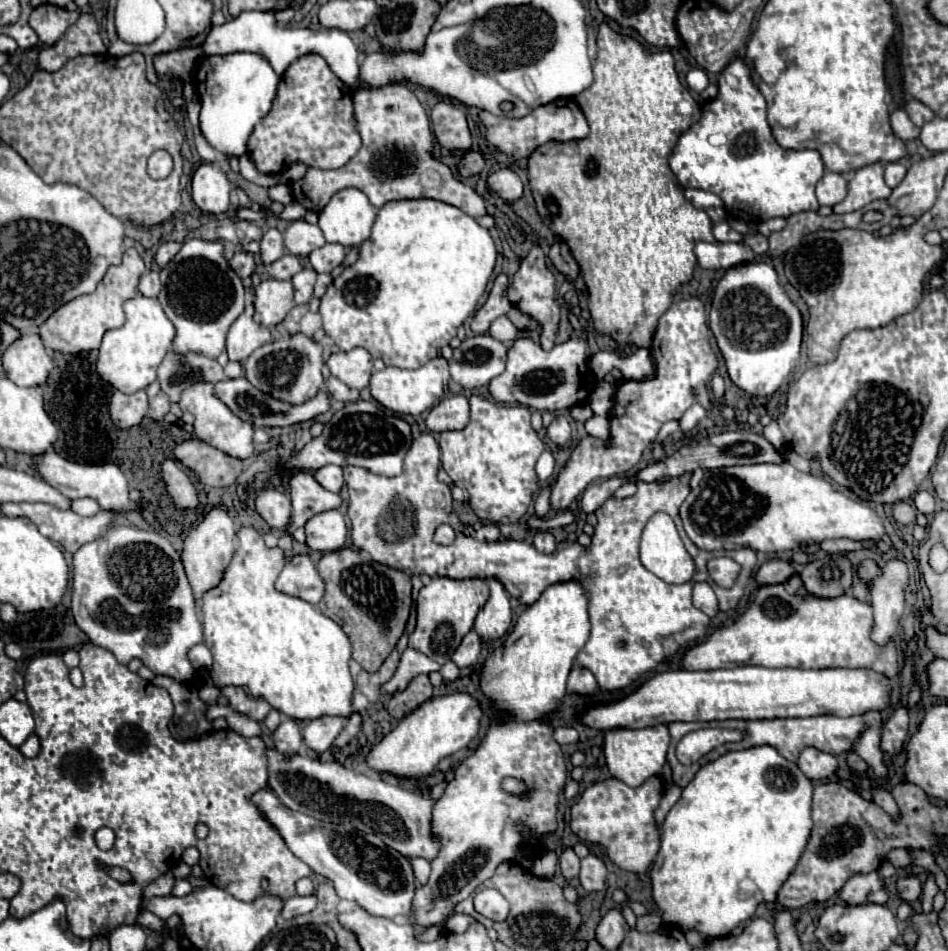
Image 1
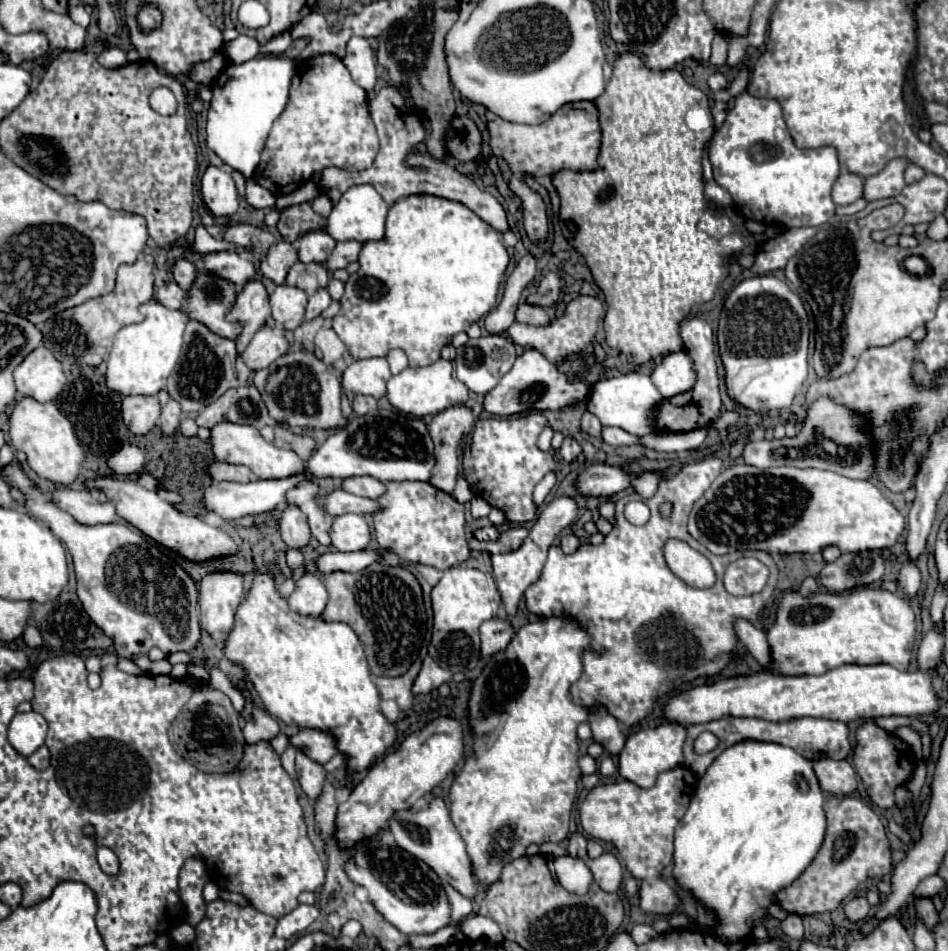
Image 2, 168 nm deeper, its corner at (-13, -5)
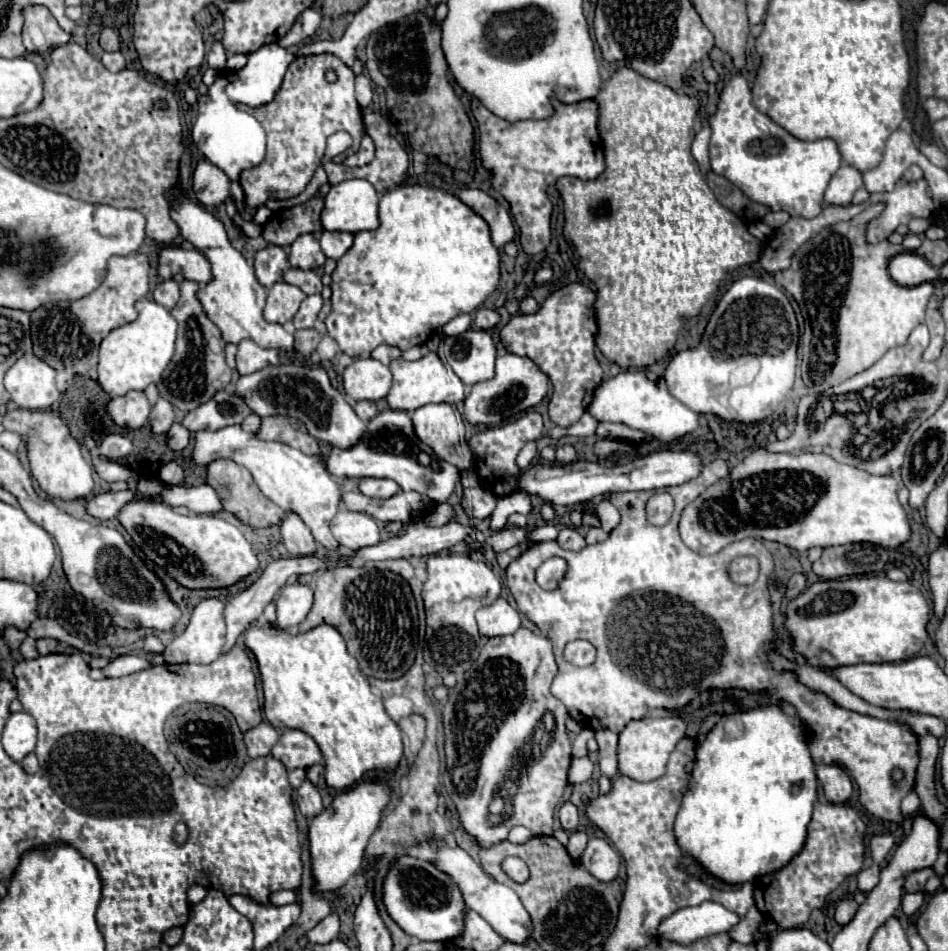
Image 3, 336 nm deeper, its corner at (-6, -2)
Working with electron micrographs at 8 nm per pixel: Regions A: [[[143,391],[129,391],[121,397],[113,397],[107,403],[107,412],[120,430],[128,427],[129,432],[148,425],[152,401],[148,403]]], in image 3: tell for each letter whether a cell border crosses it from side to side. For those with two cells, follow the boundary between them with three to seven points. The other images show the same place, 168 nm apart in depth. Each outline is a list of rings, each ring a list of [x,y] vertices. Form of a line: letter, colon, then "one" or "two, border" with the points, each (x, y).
A: one

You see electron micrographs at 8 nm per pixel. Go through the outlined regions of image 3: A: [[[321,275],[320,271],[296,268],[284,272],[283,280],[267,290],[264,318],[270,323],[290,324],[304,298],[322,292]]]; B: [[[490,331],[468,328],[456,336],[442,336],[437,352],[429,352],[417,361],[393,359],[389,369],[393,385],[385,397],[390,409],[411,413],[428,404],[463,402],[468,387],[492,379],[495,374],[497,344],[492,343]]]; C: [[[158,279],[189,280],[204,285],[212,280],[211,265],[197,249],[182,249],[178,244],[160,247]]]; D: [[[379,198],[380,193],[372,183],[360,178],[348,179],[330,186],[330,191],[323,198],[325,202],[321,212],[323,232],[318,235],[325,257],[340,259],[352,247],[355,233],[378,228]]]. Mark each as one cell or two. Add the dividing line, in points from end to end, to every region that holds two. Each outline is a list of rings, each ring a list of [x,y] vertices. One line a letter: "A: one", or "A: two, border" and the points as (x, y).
A: two, border (283, 280), (299, 287), (307, 295)
B: two, border (437, 352), (452, 370), (467, 387)
C: one
D: two, border (323, 230), (344, 230), (353, 234)

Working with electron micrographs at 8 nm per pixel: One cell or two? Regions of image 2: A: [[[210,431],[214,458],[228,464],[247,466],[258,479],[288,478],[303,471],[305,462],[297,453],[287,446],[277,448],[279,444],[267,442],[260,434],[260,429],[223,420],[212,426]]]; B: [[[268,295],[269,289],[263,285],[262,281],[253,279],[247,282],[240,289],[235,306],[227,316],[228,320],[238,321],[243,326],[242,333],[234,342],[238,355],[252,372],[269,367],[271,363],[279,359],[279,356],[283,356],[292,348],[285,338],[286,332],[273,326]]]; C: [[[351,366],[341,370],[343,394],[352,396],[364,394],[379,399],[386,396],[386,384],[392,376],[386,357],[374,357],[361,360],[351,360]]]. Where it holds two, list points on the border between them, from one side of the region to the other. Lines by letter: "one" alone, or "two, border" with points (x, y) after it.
A: one
B: two, border (272, 324), (269, 322), (265, 323), (252, 336), (240, 355)
C: one

